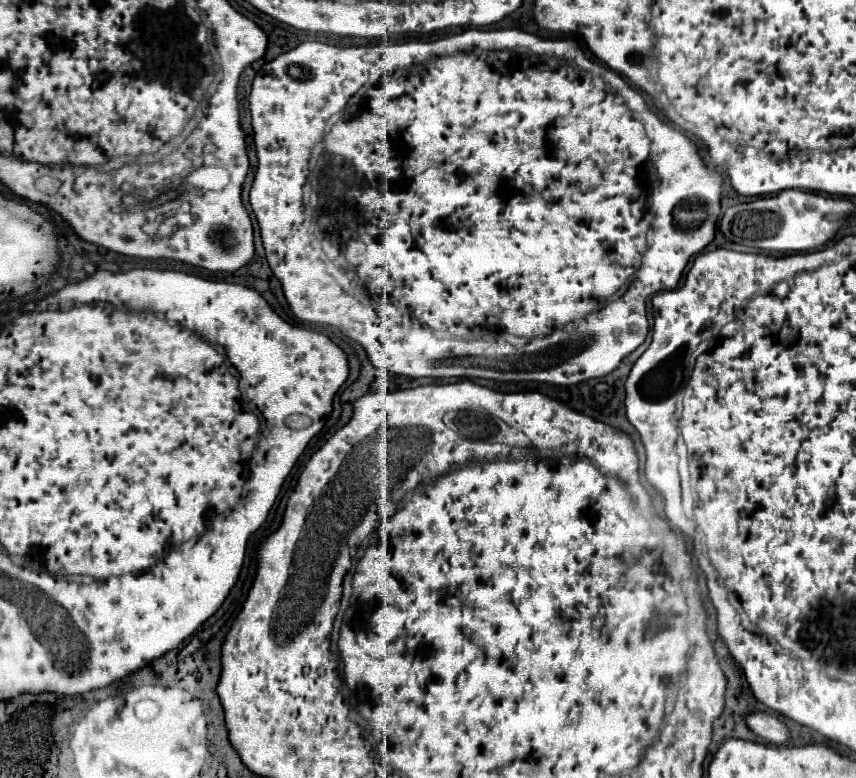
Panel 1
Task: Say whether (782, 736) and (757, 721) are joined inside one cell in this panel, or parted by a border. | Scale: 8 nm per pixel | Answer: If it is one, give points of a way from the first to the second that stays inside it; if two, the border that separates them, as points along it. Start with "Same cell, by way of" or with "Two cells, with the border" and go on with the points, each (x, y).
Same cell, by way of (768, 733)

